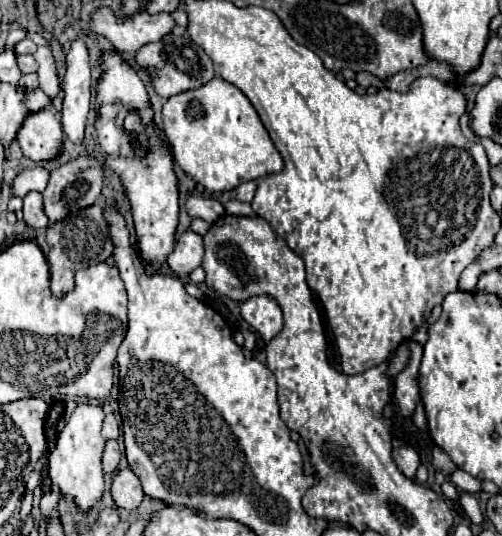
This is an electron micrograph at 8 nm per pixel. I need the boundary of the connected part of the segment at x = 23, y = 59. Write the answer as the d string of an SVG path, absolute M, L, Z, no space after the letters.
M16 55L18 57L18 67L22 73L34 73L38 71L38 63L32 55Z

